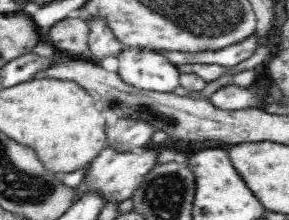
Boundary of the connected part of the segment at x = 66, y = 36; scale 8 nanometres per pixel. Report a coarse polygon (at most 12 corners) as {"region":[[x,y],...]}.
{"region":[[56,22],[46,38],[60,52],[89,54],[89,23]]}

